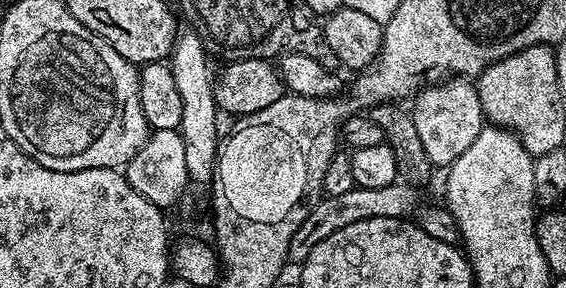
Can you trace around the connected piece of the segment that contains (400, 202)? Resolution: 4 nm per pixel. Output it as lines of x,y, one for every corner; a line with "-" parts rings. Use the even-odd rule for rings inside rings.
395,183
388,187
364,187
363,189
356,187
352,191
344,191
344,195
323,196
307,212
304,223
300,225
296,235
290,240
289,260
295,261
295,263
305,261
306,256
312,251
312,247
316,247
316,243
320,243
320,239
328,239
328,235
332,235
332,231
340,231
340,227
349,227
351,223
360,223
360,219
409,218
410,212
418,205
418,193
419,190
409,183

